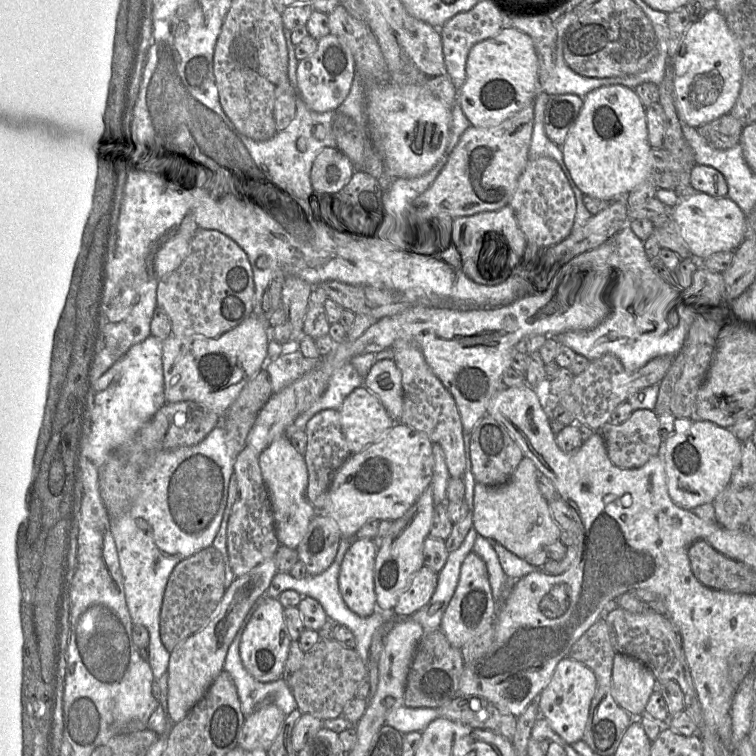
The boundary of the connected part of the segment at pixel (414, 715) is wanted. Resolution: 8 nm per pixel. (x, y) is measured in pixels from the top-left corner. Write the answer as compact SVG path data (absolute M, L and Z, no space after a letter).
M405 705L392 711L385 719L385 724L402 734L423 730L438 717L437 708L411 708Z

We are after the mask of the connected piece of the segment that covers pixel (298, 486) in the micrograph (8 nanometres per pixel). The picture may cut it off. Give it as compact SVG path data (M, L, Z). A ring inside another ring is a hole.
M283 436L275 439L258 455L258 463L269 494L279 543L294 550L299 547L310 520L315 515L315 508L306 497L308 472L304 456L300 455Z

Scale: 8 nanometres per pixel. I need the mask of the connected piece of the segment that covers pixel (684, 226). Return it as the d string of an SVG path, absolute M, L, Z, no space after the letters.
M694 191L689 197L679 200L672 209L671 219L677 224L681 237L697 259L717 252L734 251L744 239L746 214L729 197L715 198Z

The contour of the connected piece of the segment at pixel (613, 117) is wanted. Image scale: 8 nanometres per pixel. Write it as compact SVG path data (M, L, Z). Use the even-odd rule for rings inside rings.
M622 85L604 86L584 97L581 111L561 149L564 163L578 189L600 200L624 199L654 171L646 108L634 89Z

